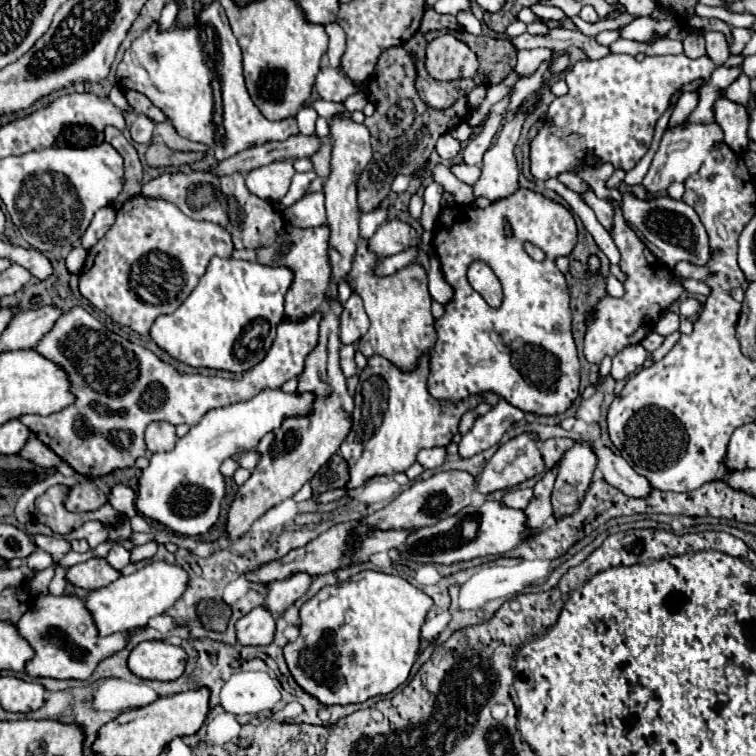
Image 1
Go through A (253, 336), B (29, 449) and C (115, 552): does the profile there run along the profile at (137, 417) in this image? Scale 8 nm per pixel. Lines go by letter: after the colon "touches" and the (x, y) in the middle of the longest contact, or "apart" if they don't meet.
A: touches (268, 349)
B: touches (46, 445)
C: apart

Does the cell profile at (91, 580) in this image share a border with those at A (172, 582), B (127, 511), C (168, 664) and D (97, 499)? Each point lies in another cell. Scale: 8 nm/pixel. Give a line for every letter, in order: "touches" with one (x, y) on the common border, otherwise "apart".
A: touches (105, 585)
B: apart
C: apart
D: apart

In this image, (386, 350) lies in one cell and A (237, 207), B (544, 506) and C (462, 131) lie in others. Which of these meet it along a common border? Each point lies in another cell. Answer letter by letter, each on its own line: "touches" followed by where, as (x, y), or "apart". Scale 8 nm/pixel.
A: apart
B: apart
C: apart

